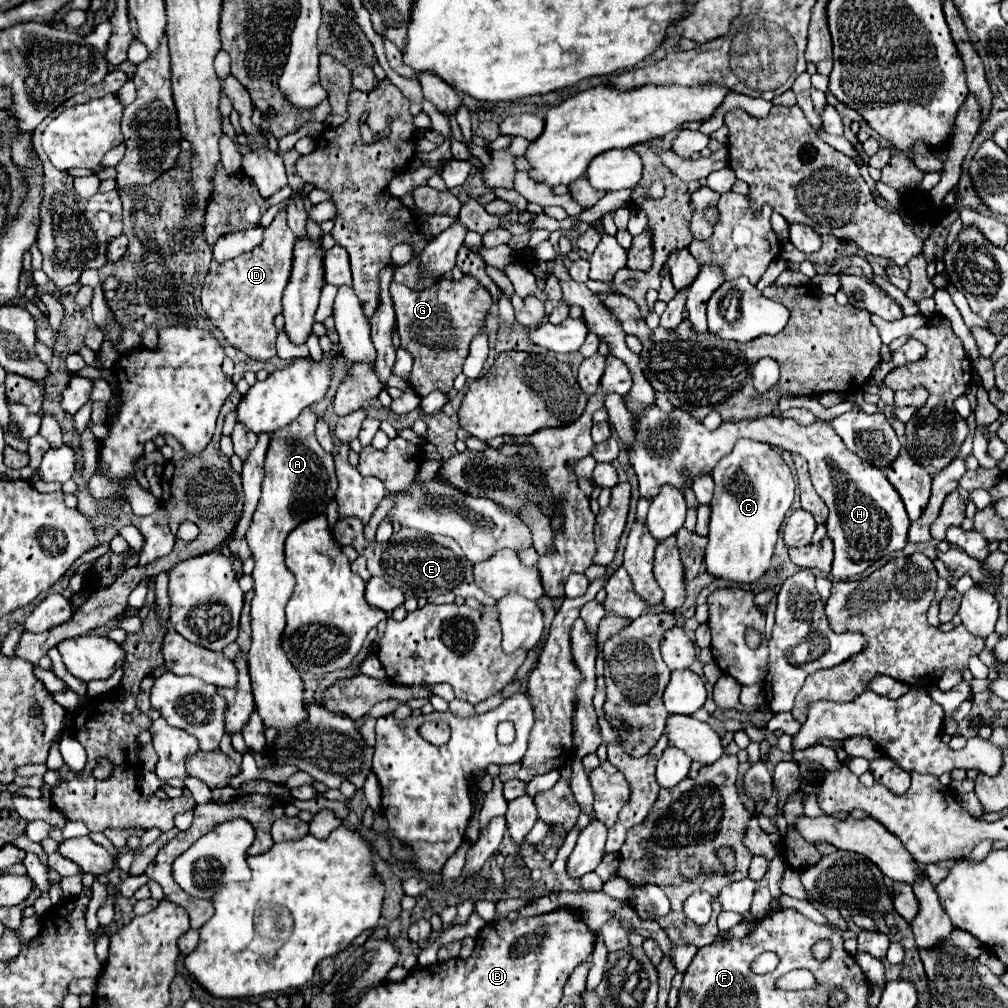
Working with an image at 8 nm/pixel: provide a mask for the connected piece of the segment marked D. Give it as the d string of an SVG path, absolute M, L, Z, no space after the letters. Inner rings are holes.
M279 210L265 230L263 242L249 254L241 254L225 264L211 264L201 292L201 304L207 318L223 332L227 342L249 358L269 360L275 356L277 330L273 318L281 312L281 296L293 270L293 248L297 236L287 226L287 212Z

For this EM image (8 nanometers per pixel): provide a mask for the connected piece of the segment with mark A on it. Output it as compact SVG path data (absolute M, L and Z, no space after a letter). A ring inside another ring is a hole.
M305 408L293 422L281 428L281 432L273 432L265 458L265 478L261 486L263 494L253 514L249 532L245 534L255 560L255 568L251 574L255 590L255 596L251 600L253 642L245 660L249 666L257 714L263 718L265 728L275 728L277 732L297 728L307 720L303 680L281 646L281 636L285 630L285 604L295 588L293 572L285 566L283 544L287 534L297 524L323 514L337 492L333 456L327 454L317 442L315 422L317 416L311 412L311 408Z

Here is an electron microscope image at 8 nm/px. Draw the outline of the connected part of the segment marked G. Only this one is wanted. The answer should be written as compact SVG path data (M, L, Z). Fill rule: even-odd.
M463 276L459 282L445 278L427 290L411 290L403 284L391 282L389 292L395 306L401 346L413 356L413 368L409 374L411 388L419 396L433 390L449 392L453 380L461 374L471 338L485 324L487 310L491 308L491 294L473 276Z

